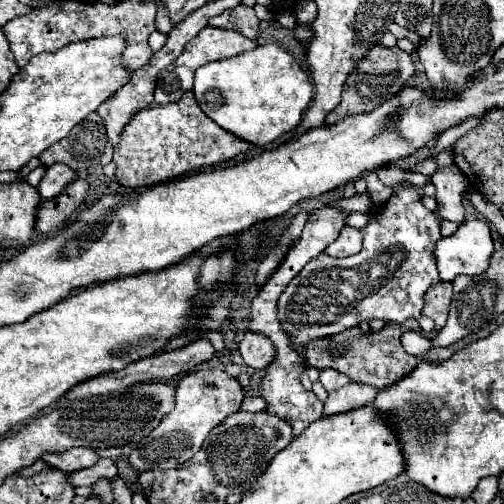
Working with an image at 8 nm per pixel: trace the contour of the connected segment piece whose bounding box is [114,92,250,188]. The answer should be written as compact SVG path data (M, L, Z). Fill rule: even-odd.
M186 92L182 100L174 104L154 106L134 114L134 120L130 120L122 132L118 148L114 148L116 180L128 188L152 186L198 168L226 162L238 154L244 154L248 148L250 144L216 126L198 108L194 94Z

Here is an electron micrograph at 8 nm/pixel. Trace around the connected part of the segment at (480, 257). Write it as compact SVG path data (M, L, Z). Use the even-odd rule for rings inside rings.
M474 218L474 220L462 222L460 228L452 236L438 240L434 254L436 254L440 278L444 282L452 282L460 274L478 276L478 274L486 272L486 268L490 264L490 256L494 254L494 244L492 244L492 236L490 236L488 222L482 220L482 218Z

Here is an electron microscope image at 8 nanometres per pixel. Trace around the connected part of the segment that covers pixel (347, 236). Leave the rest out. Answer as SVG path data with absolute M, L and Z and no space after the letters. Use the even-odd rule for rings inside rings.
M346 226L340 232L338 240L332 242L324 252L330 254L330 256L336 256L336 258L346 258L346 256L352 256L352 254L360 252L360 248L362 248L362 232Z

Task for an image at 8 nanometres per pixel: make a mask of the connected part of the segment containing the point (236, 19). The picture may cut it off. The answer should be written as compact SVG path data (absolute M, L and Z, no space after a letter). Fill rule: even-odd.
M240 4L238 8L226 10L220 16L214 16L210 20L210 26L214 28L222 28L222 30L236 30L240 34L244 34L250 40L258 38L258 28L260 28L260 20L256 18L254 10L246 4Z

